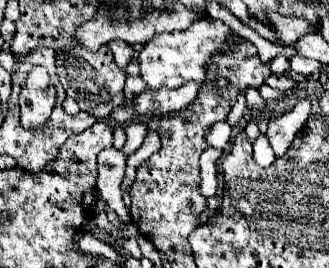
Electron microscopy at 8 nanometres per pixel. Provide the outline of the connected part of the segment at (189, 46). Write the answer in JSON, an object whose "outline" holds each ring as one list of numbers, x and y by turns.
{"outline":[[205,18,201,22,193,22,187,30,175,32,175,34,159,34,159,38,153,38,143,46,139,54,139,68,141,78,147,82,149,90,159,88,179,88,185,82,205,82,205,62,211,60,223,46,227,46,227,36,231,30,221,22,213,18]]}

